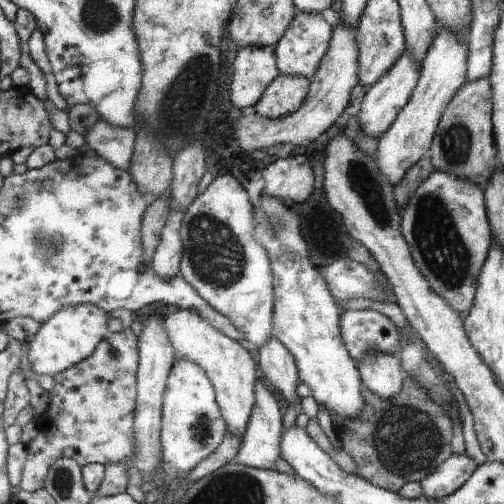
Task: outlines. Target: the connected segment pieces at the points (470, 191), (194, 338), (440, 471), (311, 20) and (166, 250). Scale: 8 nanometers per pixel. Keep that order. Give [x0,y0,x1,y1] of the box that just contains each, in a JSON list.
[[401,170,490,315],[166,308,256,438],[420,453,478,500],[274,11,332,78],[152,210,186,280]]

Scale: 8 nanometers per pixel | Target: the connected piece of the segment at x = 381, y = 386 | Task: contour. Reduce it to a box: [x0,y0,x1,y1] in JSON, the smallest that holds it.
[357,354,406,401]

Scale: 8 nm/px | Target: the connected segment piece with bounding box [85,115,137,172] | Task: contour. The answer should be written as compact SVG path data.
M100 115L99 119L86 129L85 138L91 148L109 159L114 166L132 171L132 160L137 149L137 132L134 128L114 126Z

